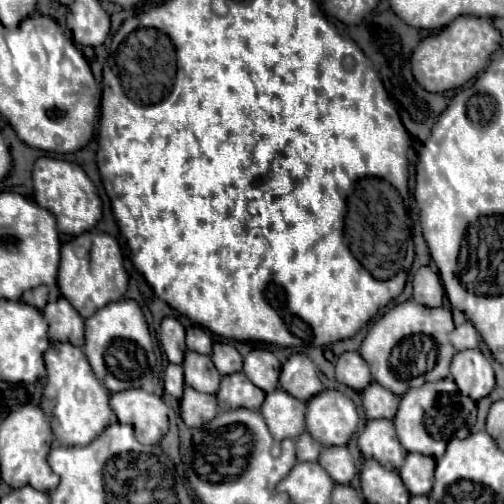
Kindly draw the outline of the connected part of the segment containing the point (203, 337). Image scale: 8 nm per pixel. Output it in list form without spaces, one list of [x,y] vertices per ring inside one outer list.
[[[197,325],[187,329],[187,349],[201,355],[211,355],[211,347],[213,347],[213,339],[207,329],[197,327]]]

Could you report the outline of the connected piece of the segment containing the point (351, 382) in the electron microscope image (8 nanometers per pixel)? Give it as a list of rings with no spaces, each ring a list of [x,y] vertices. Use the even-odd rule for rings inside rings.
[[[343,353],[337,361],[337,381],[363,391],[371,383],[371,371],[359,353]]]

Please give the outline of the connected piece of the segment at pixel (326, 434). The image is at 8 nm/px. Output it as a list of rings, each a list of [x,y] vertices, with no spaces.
[[[323,391],[307,401],[307,431],[325,447],[347,445],[357,429],[357,407],[339,391]]]

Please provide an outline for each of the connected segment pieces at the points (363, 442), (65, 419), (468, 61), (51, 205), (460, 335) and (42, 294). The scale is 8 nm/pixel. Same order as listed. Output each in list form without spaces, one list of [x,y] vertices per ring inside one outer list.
[[[377,419],[377,421],[367,421],[363,433],[357,437],[357,445],[361,449],[361,453],[367,457],[367,459],[375,459],[379,463],[383,463],[385,467],[391,467],[391,469],[401,469],[403,461],[405,461],[405,455],[407,451],[403,451],[397,435],[395,435],[395,425],[393,421],[389,419]]]
[[[53,343],[45,351],[47,385],[44,386],[40,407],[51,416],[51,429],[61,445],[87,445],[111,421],[109,391],[95,379],[85,353],[71,343]]]
[[[459,17],[455,23],[447,25],[437,35],[423,39],[411,57],[411,69],[417,83],[429,93],[443,93],[455,87],[465,85],[471,77],[483,71],[489,63],[491,53],[499,47],[501,33],[493,27],[489,19],[477,17]]]
[[[39,157],[33,167],[33,187],[37,205],[55,215],[57,229],[63,235],[81,235],[95,227],[95,223],[101,219],[101,199],[97,195],[97,189],[77,163],[53,157]]]
[[[465,321],[463,325],[455,327],[455,331],[449,335],[453,347],[457,351],[463,351],[463,349],[475,349],[479,345],[479,333],[477,329],[473,327],[471,321]]]
[[[35,287],[35,289],[31,289],[23,295],[23,301],[37,307],[37,309],[43,309],[45,303],[47,303],[47,289],[45,287]]]

